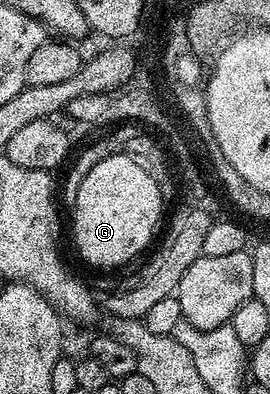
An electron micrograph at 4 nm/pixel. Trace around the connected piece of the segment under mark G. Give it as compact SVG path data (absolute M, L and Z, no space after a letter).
M125 155L108 157L99 162L82 180L78 187L75 204L71 205L72 236L76 239L76 248L80 256L88 264L96 268L116 268L127 260L132 260L152 240L156 227L160 224L162 203L159 187L154 178L133 163L133 159Z

